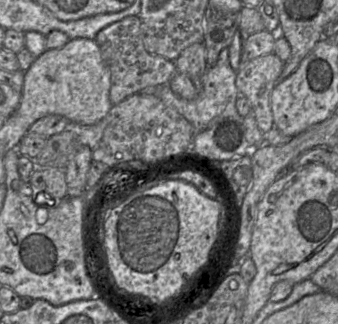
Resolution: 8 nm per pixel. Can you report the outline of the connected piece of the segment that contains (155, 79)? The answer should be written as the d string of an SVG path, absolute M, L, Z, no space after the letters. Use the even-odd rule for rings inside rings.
M127 16L100 30L95 38L111 75L110 101L120 103L132 94L150 86L166 85L177 70L174 61L146 51L142 41L141 22L138 16Z

